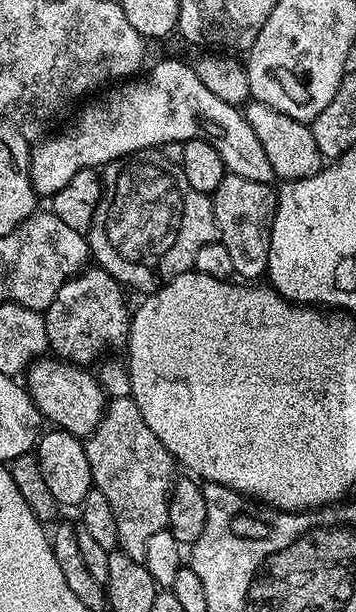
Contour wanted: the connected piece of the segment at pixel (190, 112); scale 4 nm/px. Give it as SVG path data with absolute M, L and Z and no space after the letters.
M161 61L147 69L132 79L114 84L105 91L110 93L100 94L102 97L98 101L90 100L90 105L74 125L67 126L62 133L46 136L30 152L29 174L38 195L58 193L71 183L75 171L97 169L120 157L129 157L144 149L156 150L172 141L206 141L219 151L219 159L223 159L229 173L243 179L255 179L264 185L274 180L275 174L263 151L263 143L259 143L259 135L255 135L244 112L213 95L196 77L192 64Z

